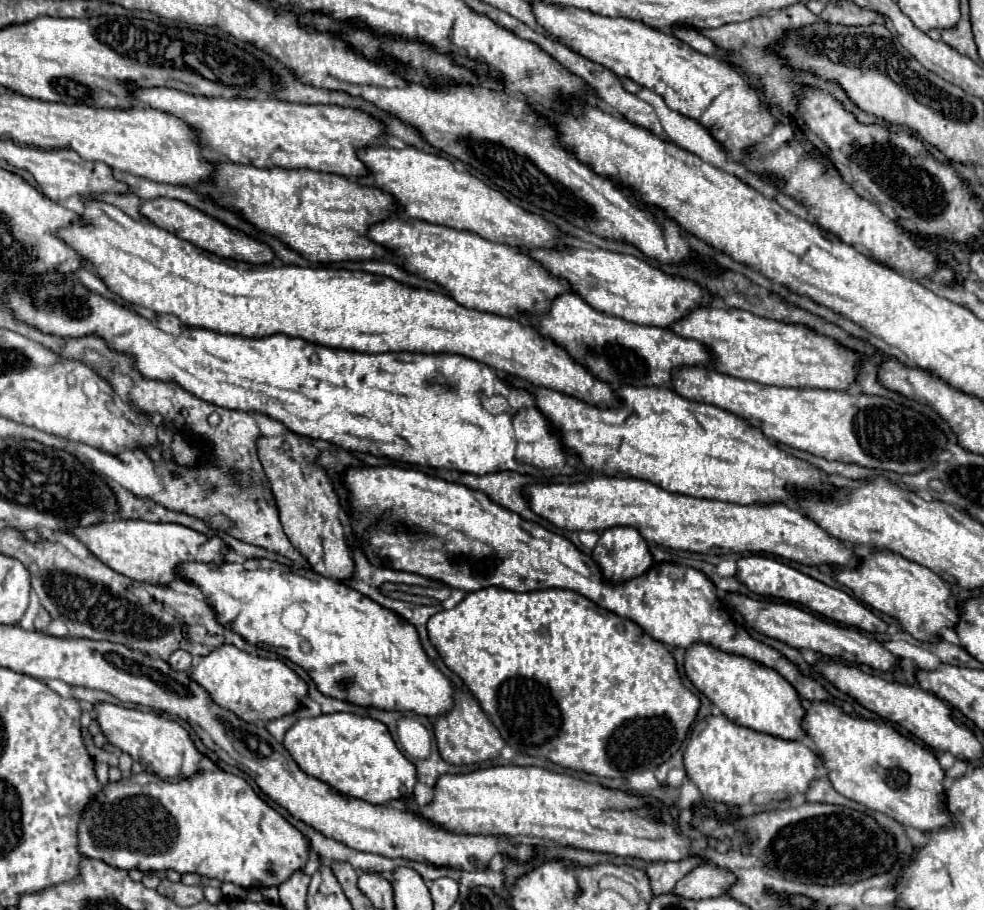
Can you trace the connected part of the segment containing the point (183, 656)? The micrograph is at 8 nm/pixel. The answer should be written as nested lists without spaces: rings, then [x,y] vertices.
[[[176,650],[170,658],[168,664],[172,670],[190,670],[192,666],[192,656],[186,650]]]

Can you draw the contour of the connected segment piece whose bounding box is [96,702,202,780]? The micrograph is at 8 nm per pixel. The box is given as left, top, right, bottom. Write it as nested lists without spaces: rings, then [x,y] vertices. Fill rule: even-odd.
[[[104,702],[96,704],[96,712],[98,712],[96,720],[100,724],[100,730],[106,734],[110,744],[130,754],[136,762],[144,766],[146,772],[158,774],[160,778],[166,780],[182,780],[194,776],[200,770],[198,764],[202,754],[194,746],[188,730],[176,720],[168,720],[152,710],[138,710]]]

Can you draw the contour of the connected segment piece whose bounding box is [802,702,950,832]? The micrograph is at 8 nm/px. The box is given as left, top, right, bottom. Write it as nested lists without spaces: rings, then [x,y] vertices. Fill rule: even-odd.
[[[830,702],[808,708],[802,726],[820,748],[820,758],[830,770],[828,776],[836,792],[922,832],[950,826],[944,768],[928,748],[902,736],[884,720],[854,718]]]

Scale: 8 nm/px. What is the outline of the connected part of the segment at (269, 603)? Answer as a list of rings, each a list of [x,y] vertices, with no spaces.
[[[246,560],[242,564],[224,562],[222,566],[216,566],[212,562],[188,562],[178,570],[180,576],[186,578],[186,582],[202,588],[220,624],[234,628],[234,632],[249,644],[276,648],[280,656],[304,668],[324,696],[338,698],[362,708],[414,712],[428,718],[446,716],[454,708],[454,684],[434,664],[434,660],[428,658],[418,638],[418,630],[402,616],[380,606],[358,590],[338,580],[314,574],[312,570],[288,570],[288,566],[270,560]]]

